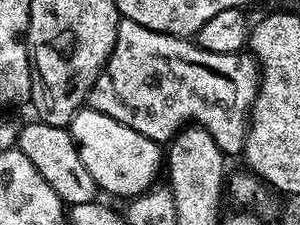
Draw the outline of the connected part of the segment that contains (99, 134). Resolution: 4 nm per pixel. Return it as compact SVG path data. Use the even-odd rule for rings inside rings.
M81 108L72 115L66 129L78 148L78 156L82 156L82 164L86 164L86 172L103 193L143 195L153 185L156 173L161 173L162 150L158 143L102 112Z

